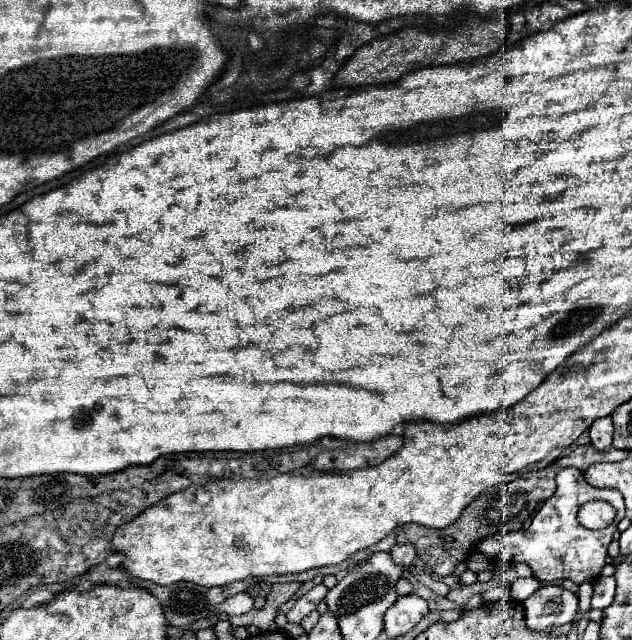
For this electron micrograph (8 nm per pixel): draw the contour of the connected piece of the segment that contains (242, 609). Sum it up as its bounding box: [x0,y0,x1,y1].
[214,591,254,615]

